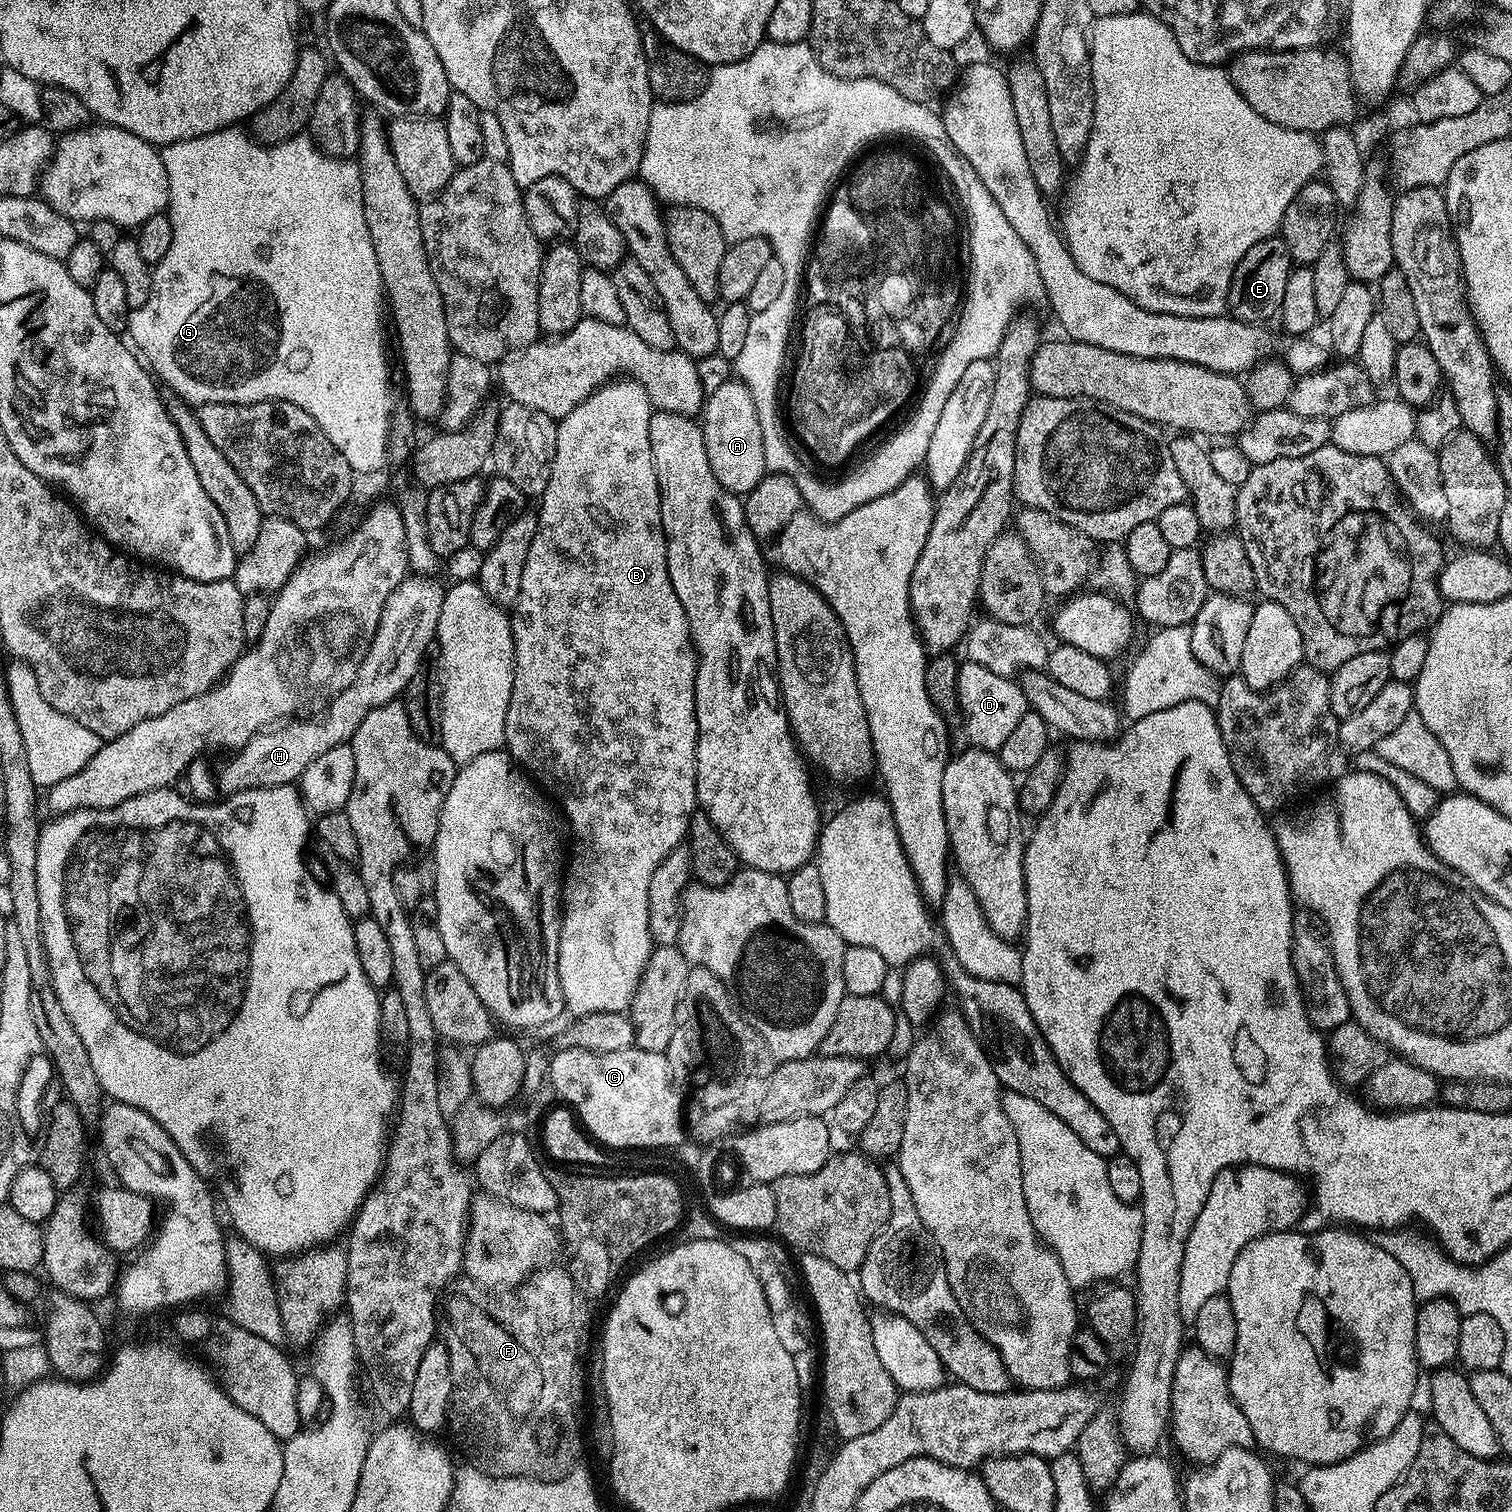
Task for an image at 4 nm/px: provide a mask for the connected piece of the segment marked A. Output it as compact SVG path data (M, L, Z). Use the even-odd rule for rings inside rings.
M729 378L718 389L707 393L703 416L704 441L714 478L718 478L718 482L722 482L722 486L735 496L747 496L766 475L766 454L762 454L762 426L758 423L758 410L754 410L754 398L744 381Z

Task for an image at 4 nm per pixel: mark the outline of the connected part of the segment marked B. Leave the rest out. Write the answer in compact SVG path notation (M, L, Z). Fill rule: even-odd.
M613 378L613 379L611 379L611 380L609 380L609 381L608 381L608 382L607 382L607 383L604 383L604 384L603 384L603 385L601 385L601 386L600 386L600 387L599 387L599 388L598 388L598 389L596 389L596 391L595 391L595 392L592 392L592 393L591 393L591 394L589 394L589 396L588 396L588 397L586 397L586 399L585 399L585 400L584 400L584 401L583 401L583 402L581 402L581 404L580 404L580 405L578 405L578 406L575 406L575 407L574 407L574 410L572 410L572 411L570 411L570 414L566 414L566 416L565 416L565 417L564 417L564 418L563 418L563 419L561 419L561 420L560 420L560 421L559 421L559 423L557 423L557 426L556 426L556 449L555 449L555 450L554 450L554 458L553 458L553 459L552 459L552 462L551 462L551 465L552 465L552 469L551 469L551 470L550 470L550 482L549 482L549 483L548 483L548 485L547 485L547 486L546 486L546 490L545 490L545 491L544 491L544 494L543 494L543 496L541 496L541 497L539 497L539 500L538 500L538 504L540 504L540 508L539 508L539 507L538 507L538 515L537 515L537 518L536 518L536 533L535 533L535 534L534 534L534 542L530 542L530 554L526 554L526 567L525 567L525 569L523 569L523 570L522 570L522 590L521 590L521 591L520 591L520 596L519 596L519 597L518 597L518 598L517 598L517 599L516 599L516 603L515 603L515 605L514 605L514 607L513 607L513 608L512 608L512 609L511 609L511 612L510 612L510 619L511 619L511 621L512 621L512 637L513 637L513 638L514 638L514 686L513 686L513 687L512 687L512 693L511 693L511 694L510 694L510 706L509 706L509 707L508 707L508 709L507 709L507 710L506 710L506 730L505 730L505 731L504 731L504 743L505 743L505 745L506 745L506 751L507 751L507 753L508 753L508 755L509 755L509 756L511 756L511 757L512 757L512 759L513 759L513 760L515 760L515 761L516 761L516 763L517 763L517 765L519 765L519 767L520 767L520 768L521 768L521 769L523 769L523 771L524 771L524 772L525 772L525 773L528 773L528 774L531 774L531 775L532 775L532 776L533 776L533 777L534 777L534 780L535 780L535 783L536 783L536 784L537 784L537 785L540 785L540 786L543 786L543 787L544 787L544 788L545 788L545 789L547 789L547 788L546 788L546 787L548 787L548 788L549 788L549 790L550 790L550 791L552 791L552 792L553 792L553 794L554 794L554 795L556 795L556 796L557 796L557 798L558 798L558 799L560 799L560 804L561 804L561 805L560 805L560 804L559 804L559 807L560 807L560 808L561 808L561 809L562 809L562 812L563 812L563 808L562 808L562 807L564 807L564 812L565 812L565 814L566 814L566 815L568 815L568 824L569 824L569 826L570 826L570 827L572 827L572 832L573 832L573 834L574 834L574 835L576 835L576 837L574 837L574 838L573 838L573 840L570 840L570 852L571 852L571 848L572 848L572 857L570 857L570 858L569 858L569 860L568 860L568 857L567 857L567 860L566 860L566 871L565 871L565 872L564 872L564 873L563 873L563 876L562 876L562 915L561 915L561 917L560 917L560 941L559 941L559 942L558 942L558 982L559 982L559 983L560 983L560 989L561 989L561 990L562 990L562 998L563 998L563 999L564 999L564 1006L565 1006L565 1009L567 1009L567 1011L568 1011L568 1012L569 1012L569 1013L571 1013L571 1012L572 1012L572 1013L571 1013L571 1015L572 1015L572 1016L573 1016L573 1017L578 1017L578 1016L585 1016L585 1015L586 1015L586 1014L596 1014L596 1013L598 1013L598 1012L601 1012L601 1011L602 1011L602 1010L610 1010L610 1011L611 1011L611 1012L622 1012L622 1011L625 1011L625 1009L627 1009L627 1008L628 1008L628 1007L629 1007L629 1005L631 1005L631 1002L632 1002L632 995L633 995L633 994L634 994L634 990L635 990L635 989L636 989L636 987L637 987L637 986L638 986L638 982L639 982L639 981L640 981L640 979L641 979L641 978L642 978L642 970L643 970L643 969L644 969L644 967L645 967L645 966L646 966L646 962L647 962L647 961L648 961L648 959L649 959L649 958L650 958L650 954L651 954L651 953L652 953L652 949L653 949L653 947L654 947L654 941L653 941L653 938L652 938L652 935L651 935L651 934L650 934L650 922L649 922L649 921L648 921L648 899L649 899L649 898L650 898L650 874L654 874L654 870L658 870L658 862L662 862L662 858L666 858L666 854L670 854L670 850L674 850L674 849L675 849L675 848L678 848L678 847L681 847L681 844L682 844L682 841L683 841L683 840L684 840L684 839L685 839L685 837L687 837L687 835L688 835L688 823L689 823L689 822L690 822L690 818L691 818L691 817L692 817L692 813L693 813L693 812L695 812L695 811L697 811L697 808L698 808L698 805L697 805L697 803L696 803L696 739L697 739L697 738L698 738L698 737L700 737L700 731L699 731L699 730L698 730L698 722L697 722L697 721L696 721L696 661L697 661L697 659L698 659L698 657L697 657L697 654L696 654L696 649L695 649L695 648L693 648L693 647L692 647L692 642L691 642L691 639L690 639L690 637L689 637L689 634L688 634L688 623L687 623L687 622L686 622L686 614L685 614L685 613L684 613L684 611L683 611L683 610L682 610L682 602L678 602L678 594L674 594L674 586L673 586L673 585L672 585L672 583L671 583L671 582L670 582L670 574L669 574L669 573L668 573L668 539L667 539L667 538L666 538L666 534L665 534L665 533L664 533L664 527L663 527L663 526L662 526L662 510L661 510L661 509L660 509L660 487L659 487L659 486L658 486L658 478L657 478L657 477L656 477L656 471L655 471L655 470L654 470L654 458L653 458L653 457L652 457L652 451L651 451L651 450L650 450L650 418L651 418L651 417L652 417L652 414L653 414L653 411L654 411L654 407L653 407L653 404L652 404L652 402L651 402L651 400L650 400L650 398L649 398L649 397L648 397L648 396L647 396L647 394L646 394L646 390L644 390L644 389L643 389L643 387L642 387L642 386L641 386L641 385L640 385L640 384L639 384L639 383L638 383L638 381L636 381L636 380L634 380L634 379L631 379L631 378Z

